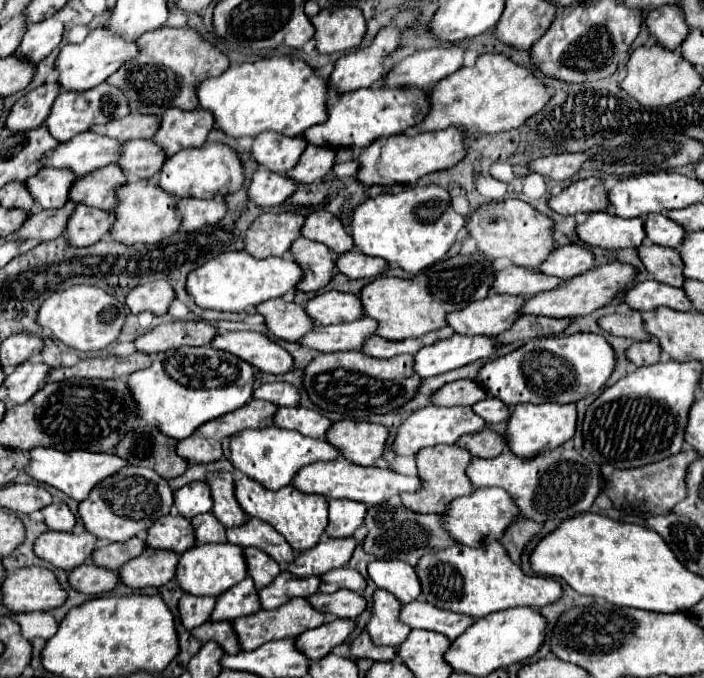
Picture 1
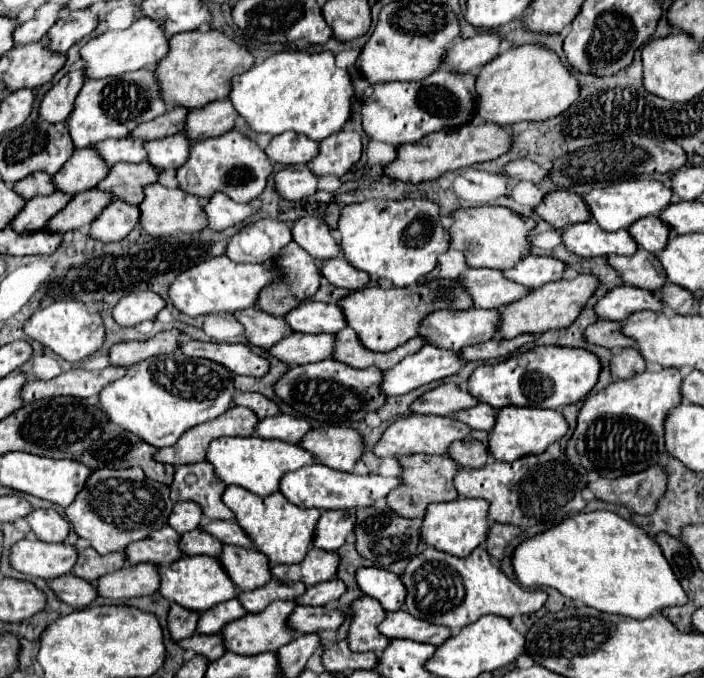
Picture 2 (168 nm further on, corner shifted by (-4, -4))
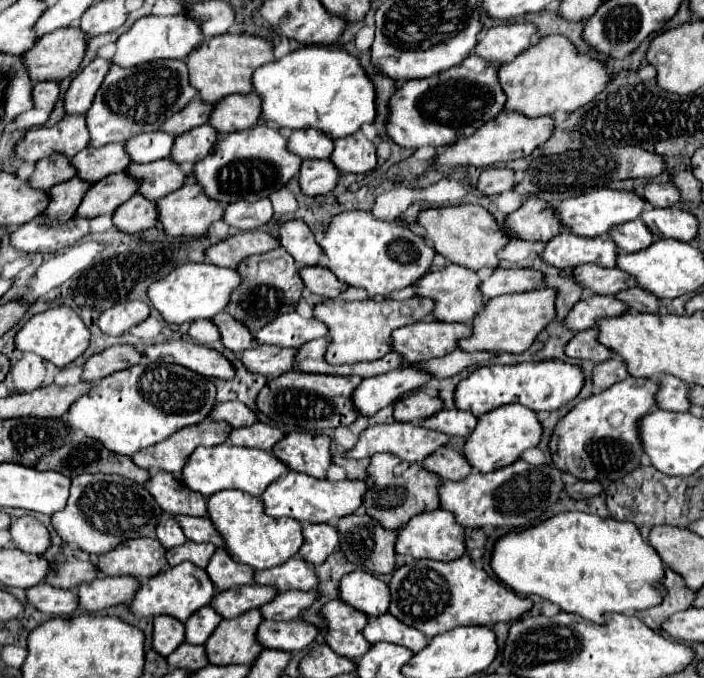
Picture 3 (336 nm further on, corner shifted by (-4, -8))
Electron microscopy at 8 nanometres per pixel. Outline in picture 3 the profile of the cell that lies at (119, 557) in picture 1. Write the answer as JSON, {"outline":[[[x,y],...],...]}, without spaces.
{"outline":[[[71,544],[51,546],[45,552],[45,558],[51,564],[45,582],[49,582],[51,586],[73,590],[79,584],[91,582],[99,576],[99,568],[95,568],[91,556],[79,548],[73,548]]]}

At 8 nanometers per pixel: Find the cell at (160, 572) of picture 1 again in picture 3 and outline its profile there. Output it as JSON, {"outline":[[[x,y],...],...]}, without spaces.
{"outline":[[[97,576],[97,580],[89,584],[79,584],[77,596],[79,606],[97,612],[109,606],[131,602],[131,596],[135,596],[135,588],[139,588],[139,580],[133,576]]]}

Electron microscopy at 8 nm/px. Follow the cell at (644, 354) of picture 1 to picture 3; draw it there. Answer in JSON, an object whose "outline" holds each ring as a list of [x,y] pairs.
{"outline":[[[617,356],[611,360],[605,360],[593,368],[593,384],[597,390],[605,390],[605,388],[625,380],[627,376],[629,376],[627,364],[623,364],[623,360],[619,360]]]}

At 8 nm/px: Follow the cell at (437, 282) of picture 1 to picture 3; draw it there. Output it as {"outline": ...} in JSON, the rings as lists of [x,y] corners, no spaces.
{"outline":[[[415,296],[409,300],[361,300],[361,302],[339,302],[325,300],[315,306],[315,318],[325,322],[331,336],[331,346],[327,350],[329,364],[355,364],[355,362],[373,362],[391,352],[391,332],[395,328],[407,326],[411,322],[423,320],[433,312],[435,302],[423,296]]]}

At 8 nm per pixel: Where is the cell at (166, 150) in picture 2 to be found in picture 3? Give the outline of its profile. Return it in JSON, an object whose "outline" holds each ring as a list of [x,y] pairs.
{"outline":[[[203,124],[199,128],[189,130],[187,134],[177,136],[169,158],[177,164],[181,164],[181,162],[199,162],[209,154],[215,140],[217,140],[217,132],[209,124]]]}

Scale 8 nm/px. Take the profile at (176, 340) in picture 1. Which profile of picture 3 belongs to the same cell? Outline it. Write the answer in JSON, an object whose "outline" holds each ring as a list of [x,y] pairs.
{"outline":[[[117,344],[111,346],[99,354],[93,354],[87,362],[85,362],[85,372],[83,372],[83,380],[87,382],[99,382],[101,378],[131,368],[135,364],[139,364],[143,360],[141,350],[137,350],[133,344]]]}

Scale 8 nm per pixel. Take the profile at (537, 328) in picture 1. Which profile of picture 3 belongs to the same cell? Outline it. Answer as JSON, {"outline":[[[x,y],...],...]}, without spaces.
{"outline":[[[457,348],[455,352],[449,352],[447,356],[421,362],[419,366],[425,368],[427,372],[431,372],[435,378],[449,378],[449,376],[455,376],[455,374],[463,372],[469,366],[487,362],[495,356],[497,354],[491,354],[491,352],[463,352],[463,350]]]}

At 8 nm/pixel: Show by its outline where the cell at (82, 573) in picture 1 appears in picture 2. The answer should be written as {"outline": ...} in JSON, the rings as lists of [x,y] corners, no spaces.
{"outline":[[[71,574],[51,580],[49,586],[61,602],[73,606],[75,610],[81,610],[95,600],[95,584],[87,584],[87,580],[75,580]]]}

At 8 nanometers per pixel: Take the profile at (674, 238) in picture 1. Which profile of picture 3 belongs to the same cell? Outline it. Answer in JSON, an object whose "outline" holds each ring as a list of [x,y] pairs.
{"outline":[[[631,220],[631,224],[619,224],[615,228],[611,228],[613,242],[617,244],[619,252],[639,252],[643,248],[649,248],[655,240],[655,236],[651,236],[651,230],[647,228],[647,224],[643,224],[643,220]]]}

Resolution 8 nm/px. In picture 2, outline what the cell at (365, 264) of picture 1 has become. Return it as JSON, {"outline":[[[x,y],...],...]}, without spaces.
{"outline":[[[343,256],[325,260],[321,264],[321,276],[327,278],[329,284],[347,288],[347,290],[361,290],[369,284],[369,276],[365,272],[349,268],[349,264],[347,264],[347,260],[343,260]]]}

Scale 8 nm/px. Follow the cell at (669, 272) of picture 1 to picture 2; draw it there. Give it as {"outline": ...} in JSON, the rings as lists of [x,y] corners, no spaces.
{"outline":[[[635,252],[633,256],[607,256],[607,264],[615,268],[615,272],[621,276],[621,280],[629,286],[643,288],[643,290],[655,290],[665,284],[663,268],[659,268],[659,260],[651,252]]]}

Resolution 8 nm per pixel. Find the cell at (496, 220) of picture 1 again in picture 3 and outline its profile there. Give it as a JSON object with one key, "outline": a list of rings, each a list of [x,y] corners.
{"outline":[[[459,204],[459,206],[441,206],[441,208],[429,208],[421,212],[419,224],[425,228],[425,238],[431,240],[433,248],[451,260],[453,264],[471,268],[471,270],[481,270],[489,268],[495,270],[499,266],[499,252],[507,246],[507,236],[499,232],[499,222],[495,216],[475,204]]]}

